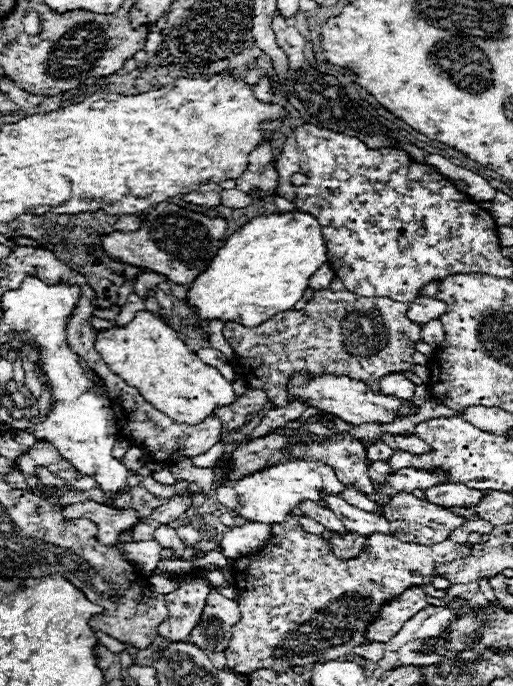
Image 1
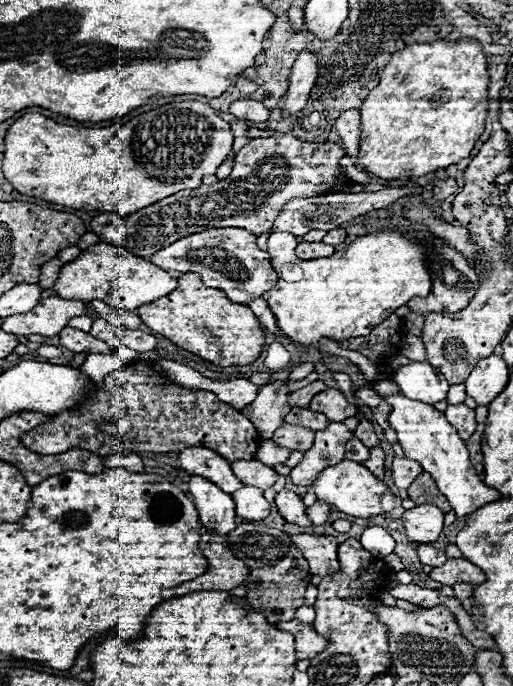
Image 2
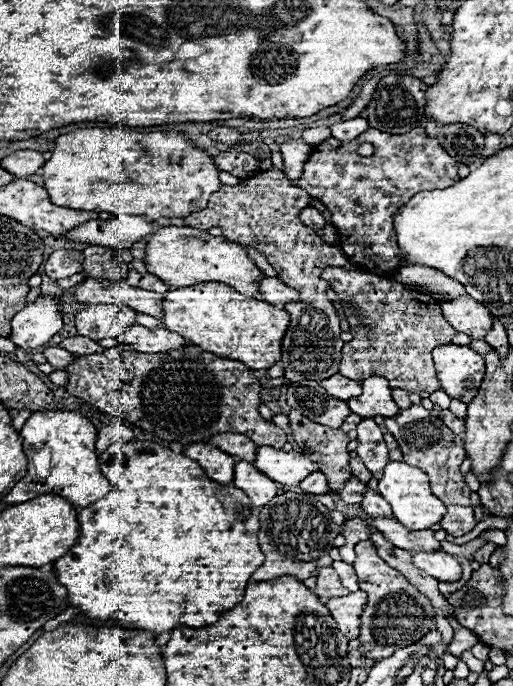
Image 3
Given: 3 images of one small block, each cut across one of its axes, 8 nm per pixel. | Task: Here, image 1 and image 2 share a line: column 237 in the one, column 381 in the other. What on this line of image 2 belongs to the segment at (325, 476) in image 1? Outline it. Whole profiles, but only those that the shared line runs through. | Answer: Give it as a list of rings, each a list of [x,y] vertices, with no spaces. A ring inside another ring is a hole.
[[[342,460],[334,466],[324,468],[312,482],[310,486],[318,498],[318,502],[326,502],[330,504],[334,510],[340,510],[344,514],[350,514],[354,518],[370,518],[376,514],[382,514],[380,508],[380,496],[384,490],[388,490],[388,486],[374,478],[374,474],[364,468],[360,462],[352,462],[352,460]]]

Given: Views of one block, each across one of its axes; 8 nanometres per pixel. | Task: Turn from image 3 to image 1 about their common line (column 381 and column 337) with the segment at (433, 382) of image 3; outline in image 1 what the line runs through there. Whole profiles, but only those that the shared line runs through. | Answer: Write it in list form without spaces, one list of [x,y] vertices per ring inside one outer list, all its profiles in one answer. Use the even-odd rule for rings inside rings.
[[[334,278],[328,288],[316,290],[314,296],[306,302],[302,312],[286,310],[279,312],[266,320],[266,324],[246,328],[240,324],[226,324],[222,334],[234,350],[236,362],[242,366],[244,382],[248,388],[262,390],[270,398],[274,406],[288,404],[286,382],[294,372],[312,372],[312,374],[334,374],[334,376],[348,376],[354,380],[364,382],[370,390],[378,390],[380,378],[386,372],[402,372],[412,370],[412,354],[414,342],[420,340],[420,324],[406,318],[408,306],[404,302],[396,302],[390,298],[366,298],[354,292],[348,292],[339,278]]]

